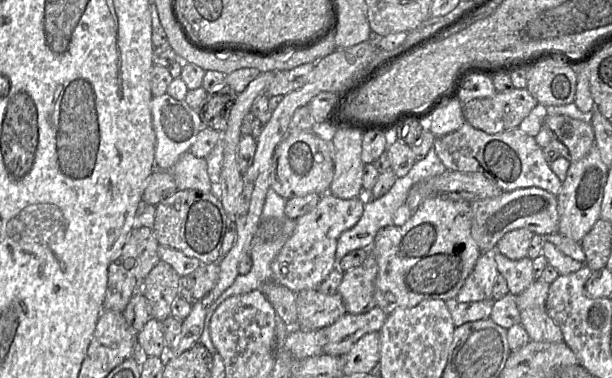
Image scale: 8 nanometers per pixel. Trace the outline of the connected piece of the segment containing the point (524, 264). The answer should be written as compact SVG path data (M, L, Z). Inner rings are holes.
M496 250L491 254L498 273L506 280L511 295L518 296L535 281L533 276L533 260L529 257L511 260Z

